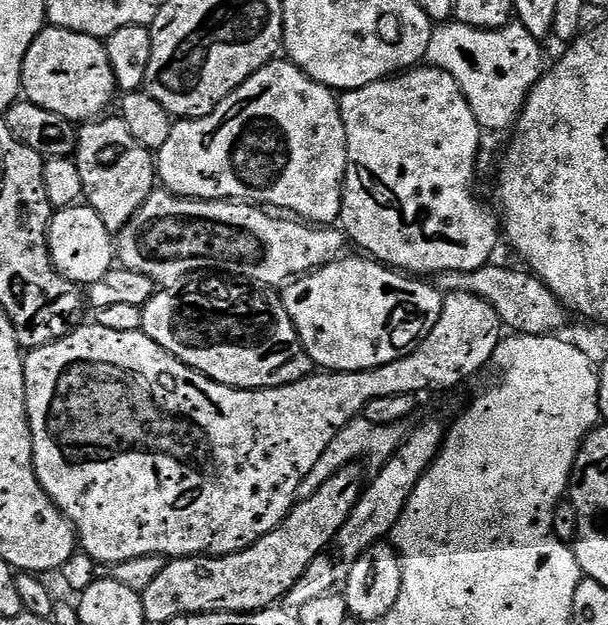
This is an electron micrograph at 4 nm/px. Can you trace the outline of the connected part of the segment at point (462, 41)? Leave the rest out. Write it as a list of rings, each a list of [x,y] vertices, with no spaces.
[[[451,20],[434,27],[425,60],[428,65],[454,76],[484,131],[507,132],[516,125],[533,86],[544,71],[541,46],[518,22],[501,29],[479,30]]]

